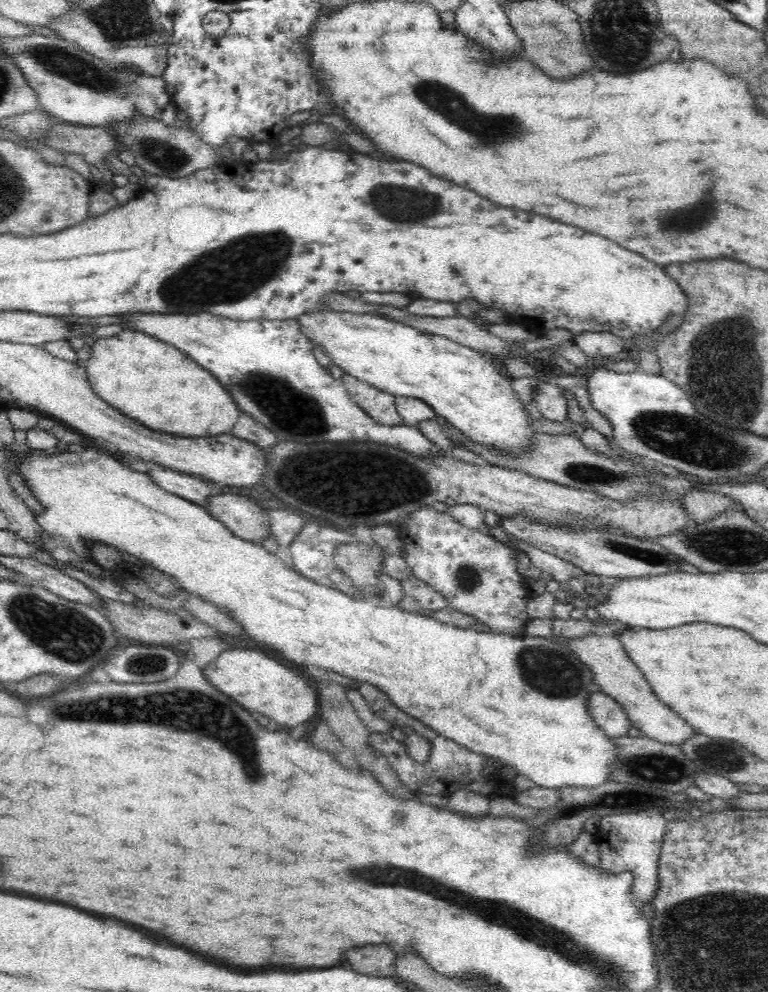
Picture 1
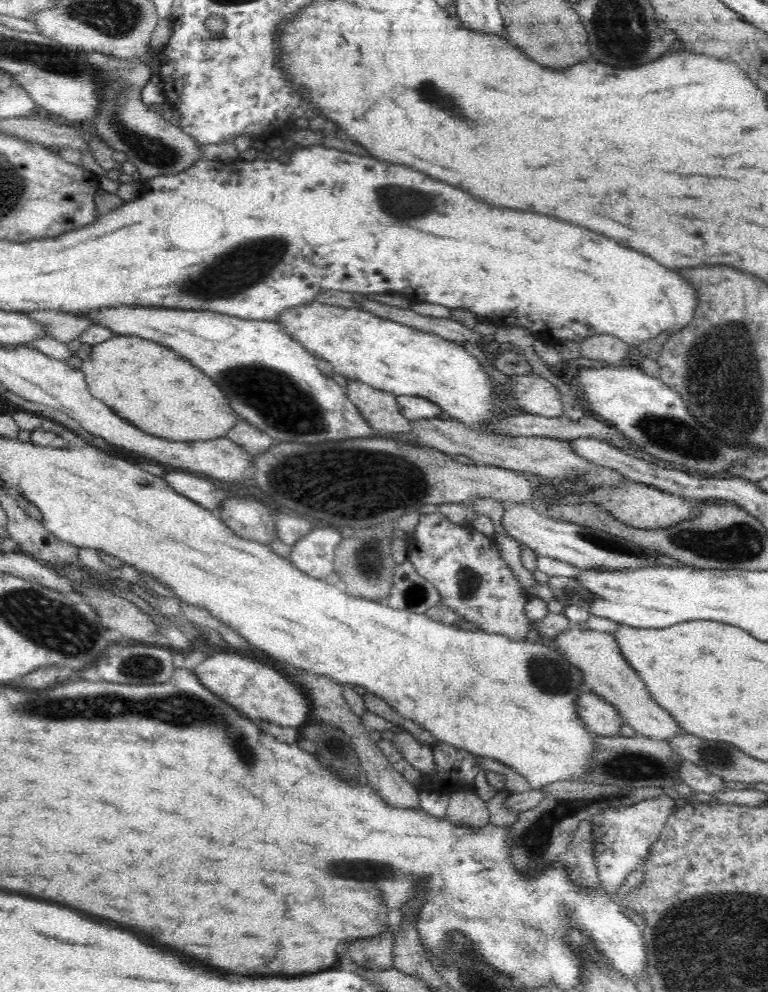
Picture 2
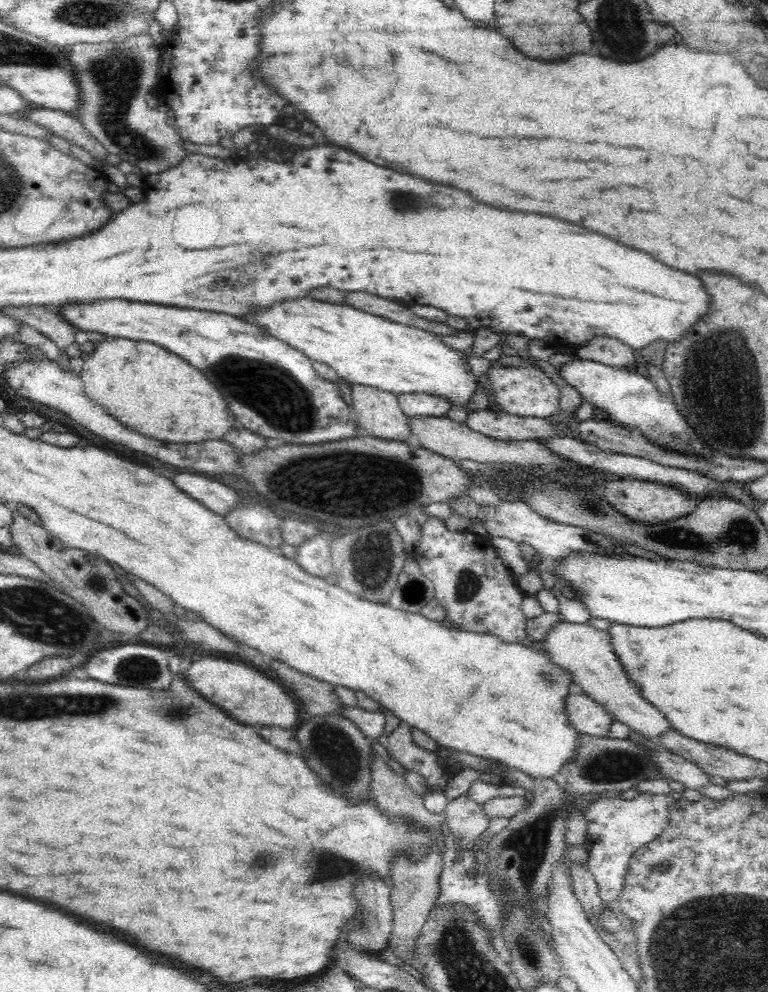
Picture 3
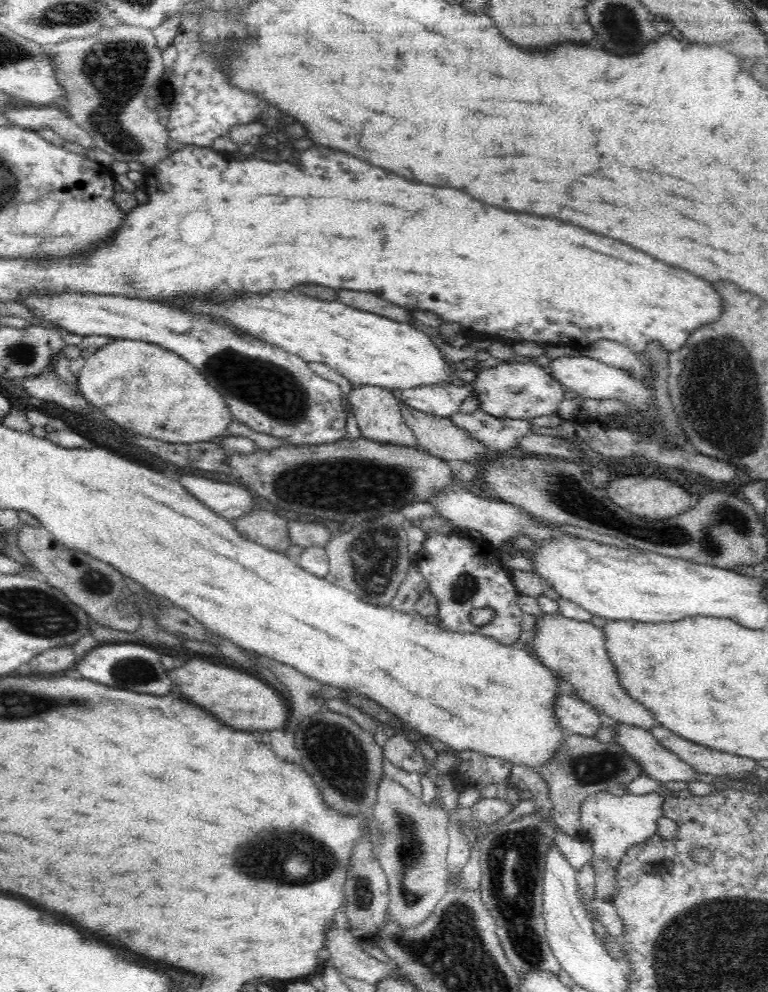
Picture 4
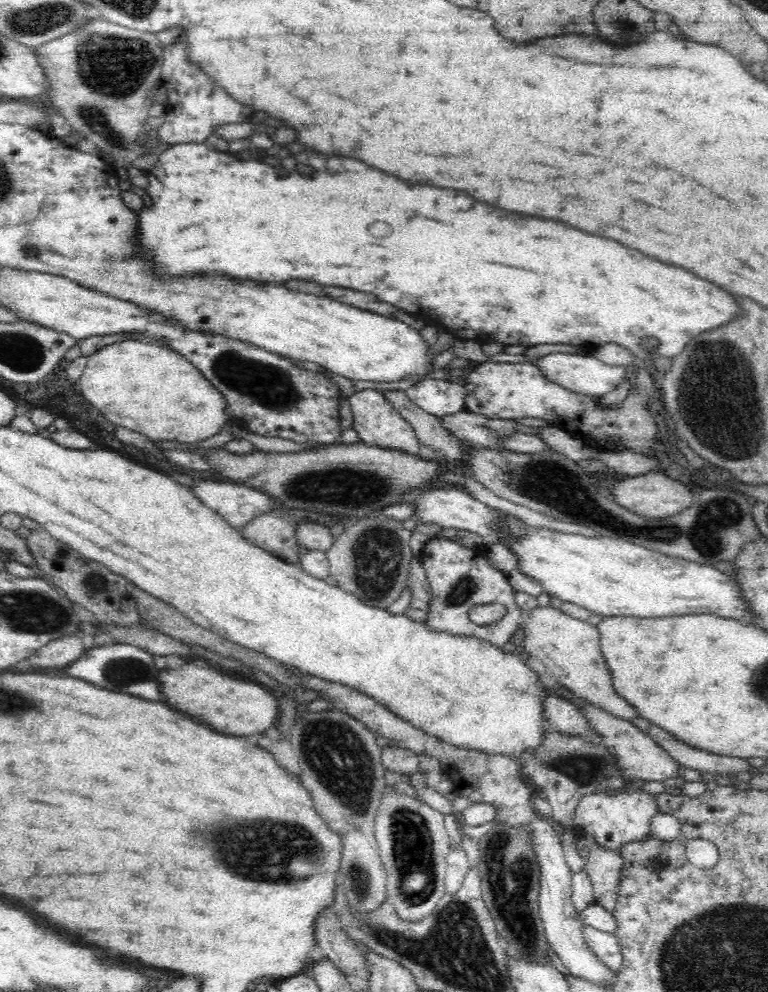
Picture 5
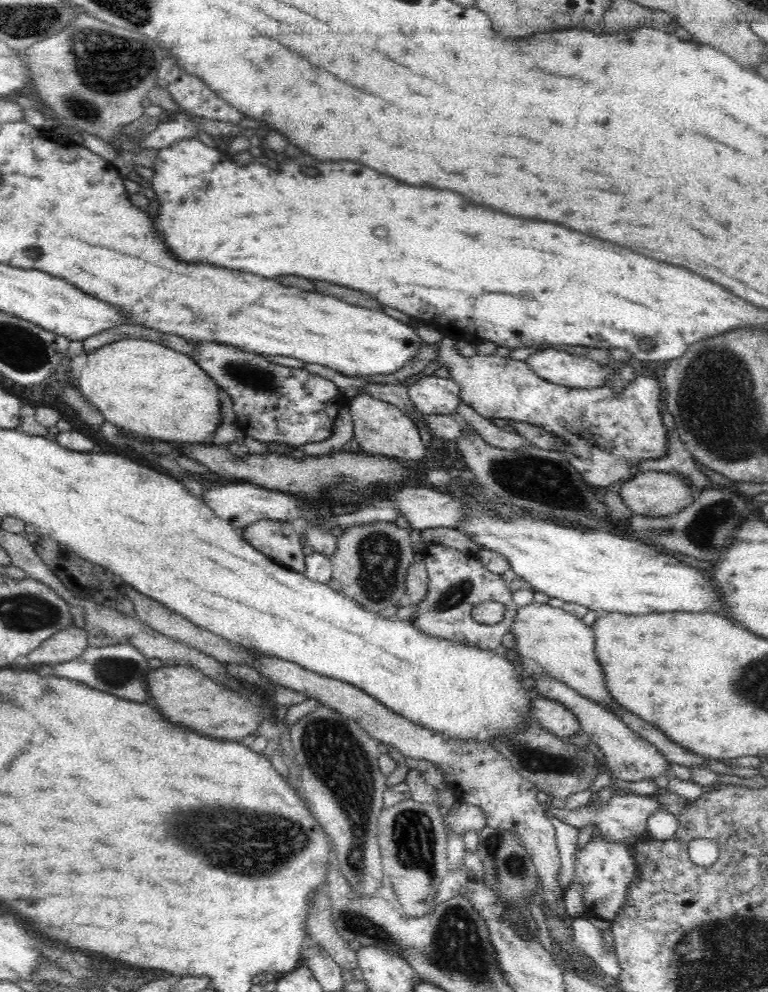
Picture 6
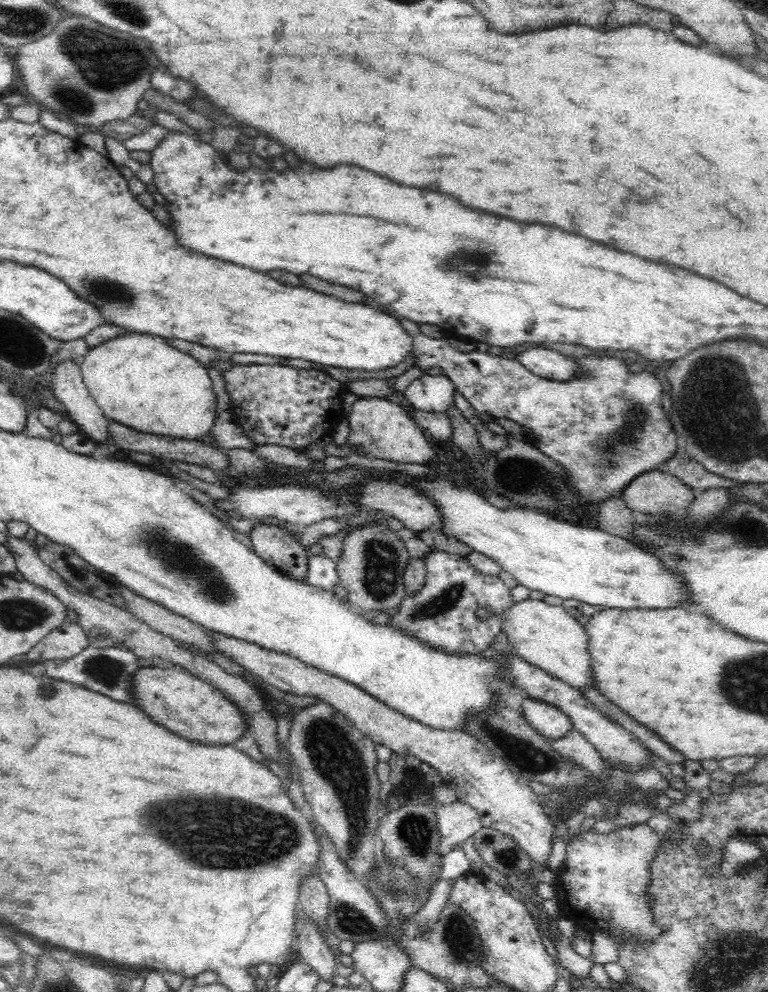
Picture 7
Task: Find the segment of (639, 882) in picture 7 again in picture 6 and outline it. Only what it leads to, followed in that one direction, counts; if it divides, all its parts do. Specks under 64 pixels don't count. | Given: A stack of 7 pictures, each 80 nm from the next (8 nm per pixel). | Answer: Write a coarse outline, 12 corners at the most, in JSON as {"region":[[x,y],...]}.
{"region":[[637,835],[577,848],[585,912],[612,922],[640,874]]}

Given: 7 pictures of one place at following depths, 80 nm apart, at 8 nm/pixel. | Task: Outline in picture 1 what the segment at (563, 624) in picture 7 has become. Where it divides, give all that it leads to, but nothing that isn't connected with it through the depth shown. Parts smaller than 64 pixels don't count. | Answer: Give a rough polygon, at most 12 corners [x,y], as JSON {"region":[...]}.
{"region":[[618,633],[570,638],[592,681],[641,736],[680,745],[695,735],[653,693]]}

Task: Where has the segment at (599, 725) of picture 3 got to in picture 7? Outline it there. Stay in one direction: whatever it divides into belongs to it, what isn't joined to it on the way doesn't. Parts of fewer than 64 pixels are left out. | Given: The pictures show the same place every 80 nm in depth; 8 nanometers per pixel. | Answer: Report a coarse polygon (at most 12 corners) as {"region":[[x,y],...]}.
{"region":[[529,697],[521,707],[526,721],[546,739],[572,730],[568,715]]}

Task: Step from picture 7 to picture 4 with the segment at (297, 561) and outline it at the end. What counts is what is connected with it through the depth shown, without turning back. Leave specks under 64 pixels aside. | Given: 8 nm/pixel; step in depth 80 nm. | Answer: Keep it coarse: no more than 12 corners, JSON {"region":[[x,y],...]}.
{"region":[[254,508],[231,523],[243,537],[284,553],[286,519]]}

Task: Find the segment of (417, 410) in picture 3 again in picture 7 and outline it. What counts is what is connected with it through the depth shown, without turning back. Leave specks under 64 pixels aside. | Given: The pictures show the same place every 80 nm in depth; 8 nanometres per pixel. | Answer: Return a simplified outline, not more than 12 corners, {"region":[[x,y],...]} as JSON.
{"region":[[420,376],[403,393],[425,412],[446,413],[456,386],[445,376]]}

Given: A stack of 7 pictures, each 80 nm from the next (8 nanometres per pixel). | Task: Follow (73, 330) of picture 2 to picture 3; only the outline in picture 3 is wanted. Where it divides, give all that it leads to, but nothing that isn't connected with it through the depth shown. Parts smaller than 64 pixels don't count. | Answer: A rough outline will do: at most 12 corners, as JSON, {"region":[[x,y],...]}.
{"region":[[8,306],[2,313],[50,338],[63,351],[58,360],[70,372],[66,348],[78,327],[56,308]]}

